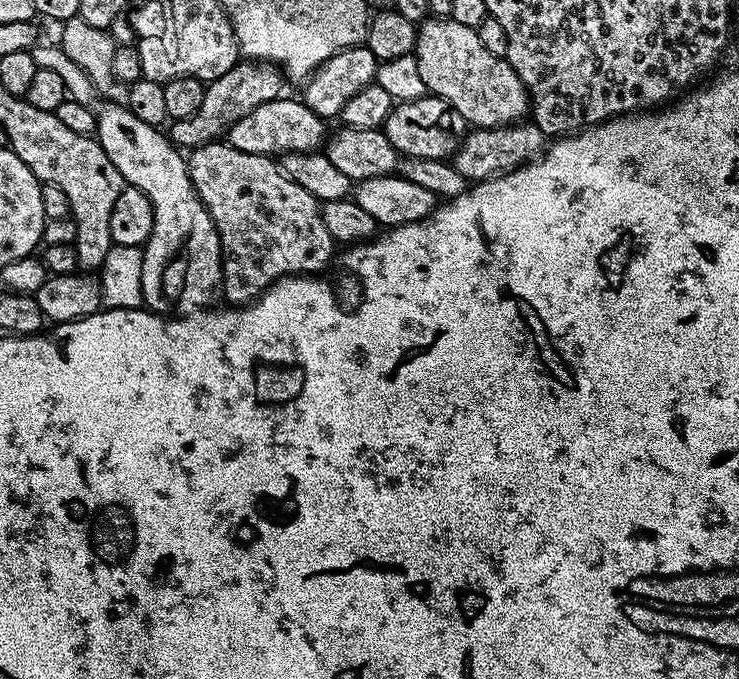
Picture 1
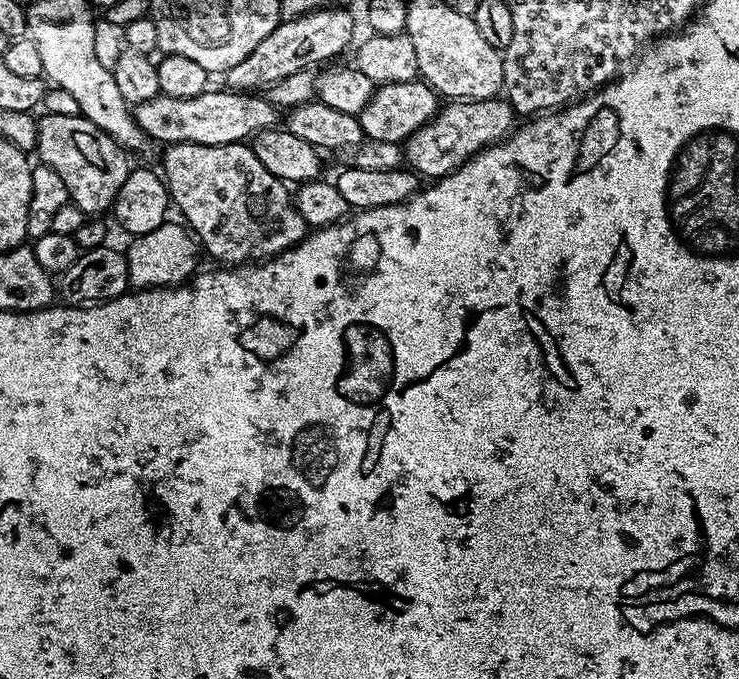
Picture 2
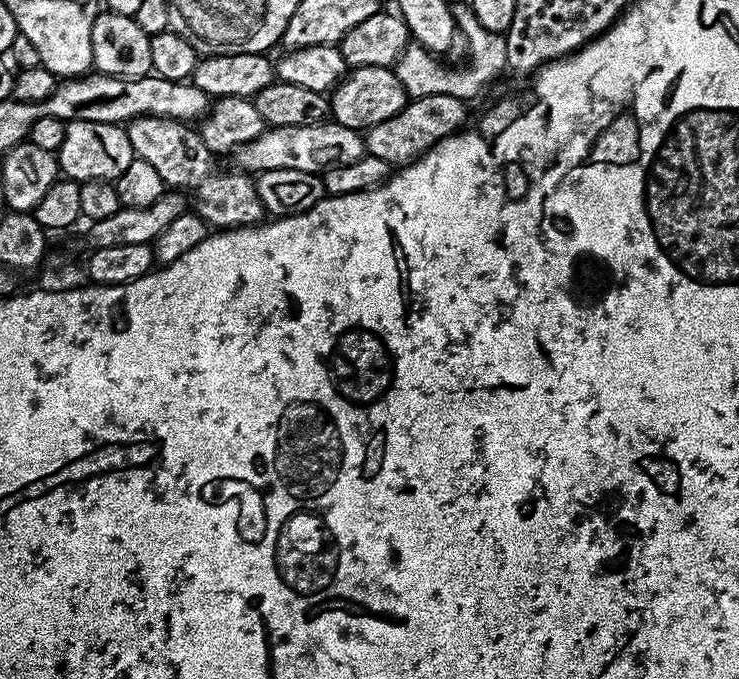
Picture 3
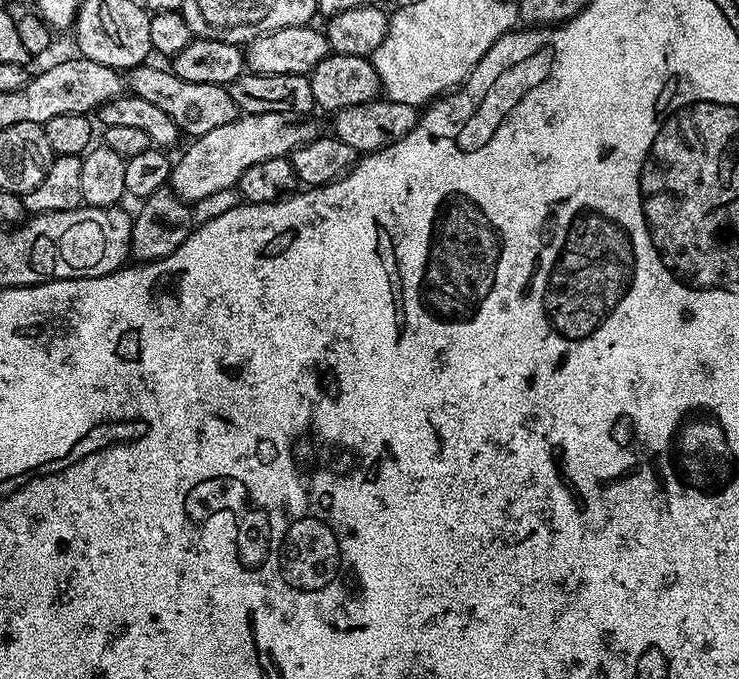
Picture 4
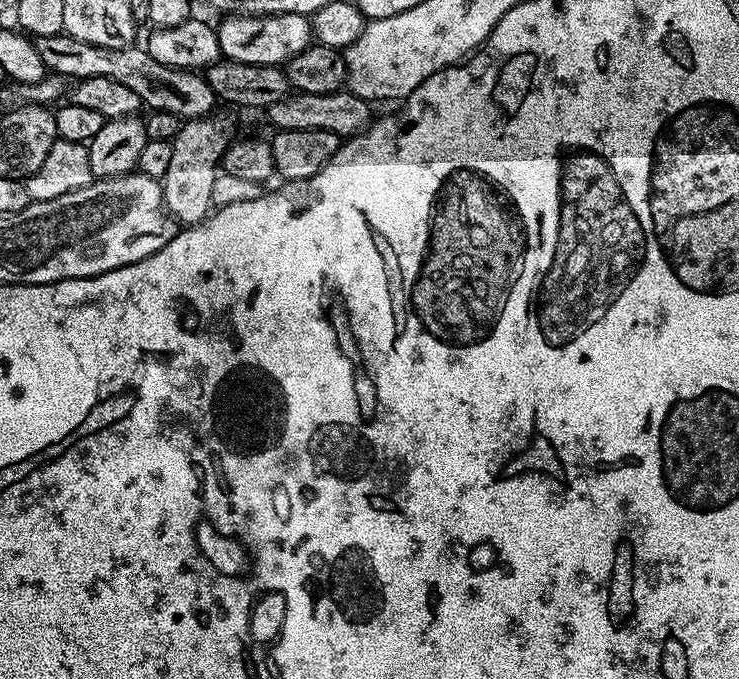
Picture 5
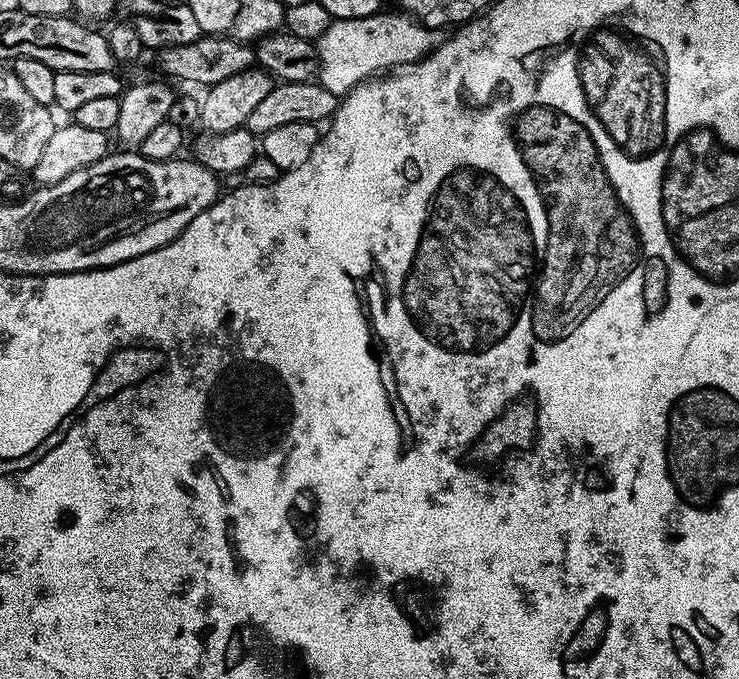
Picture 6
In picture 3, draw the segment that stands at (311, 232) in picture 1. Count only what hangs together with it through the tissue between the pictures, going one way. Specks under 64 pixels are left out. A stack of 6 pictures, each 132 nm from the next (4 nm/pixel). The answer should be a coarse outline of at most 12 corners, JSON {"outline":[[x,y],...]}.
{"outline":[[139,116],[133,153],[196,192],[213,229],[265,219],[255,179],[223,172],[191,123]]}

